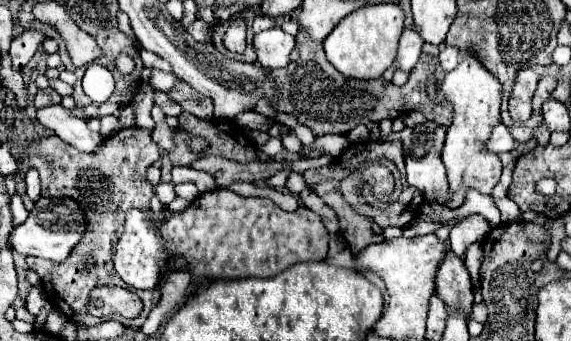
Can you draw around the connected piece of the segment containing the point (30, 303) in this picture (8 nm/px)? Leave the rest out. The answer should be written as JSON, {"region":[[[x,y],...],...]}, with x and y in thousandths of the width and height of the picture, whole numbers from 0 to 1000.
{"region":[[[56,842],[54,853],[47,868],[46,900],[56,924],[65,927],[81,883],[79,865],[74,859],[75,853],[70,842]]]}

